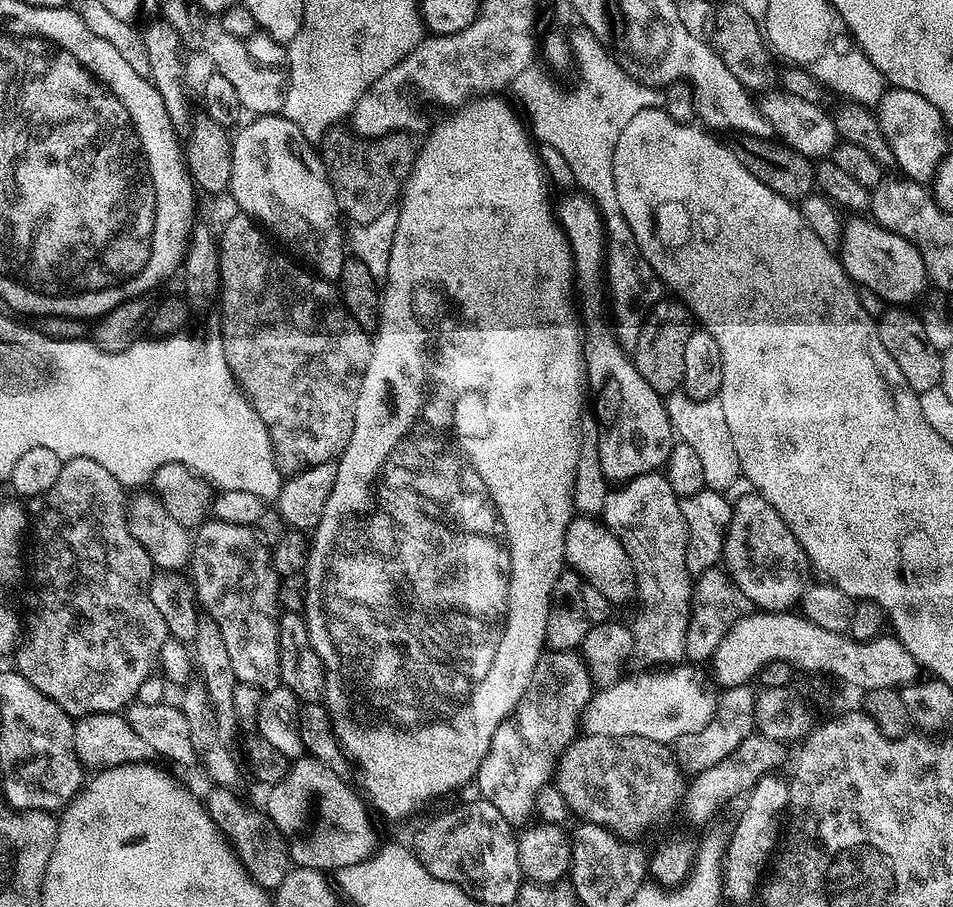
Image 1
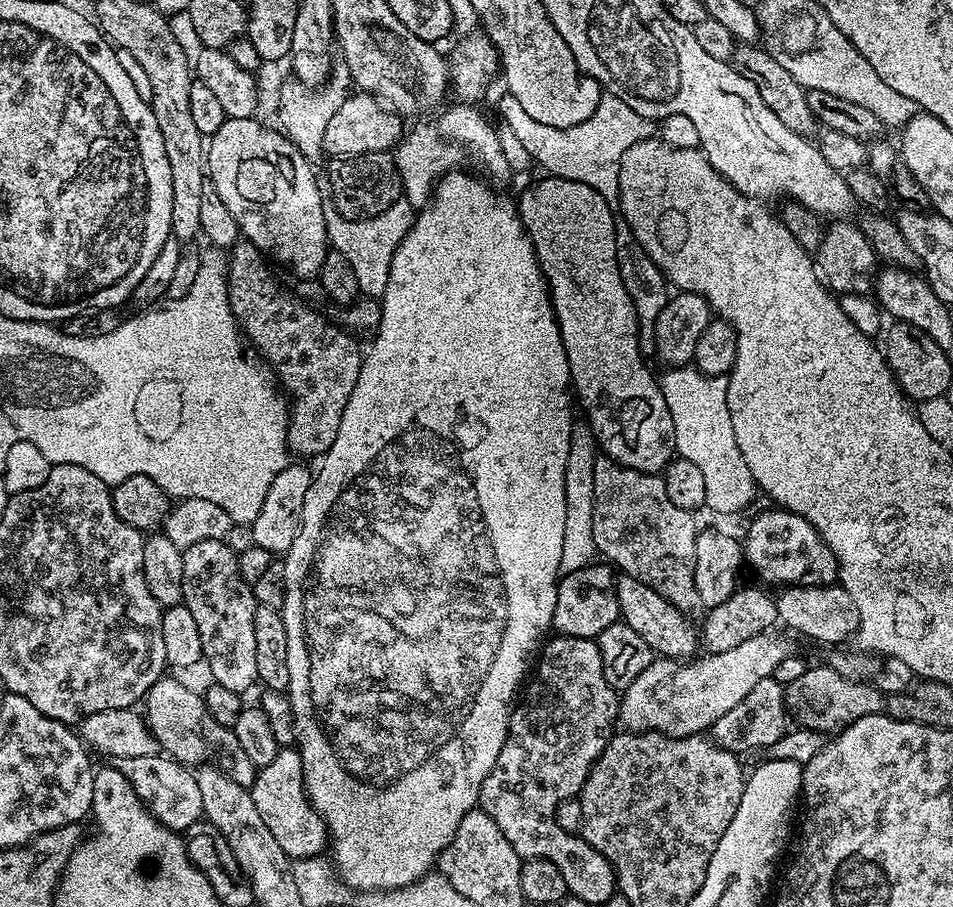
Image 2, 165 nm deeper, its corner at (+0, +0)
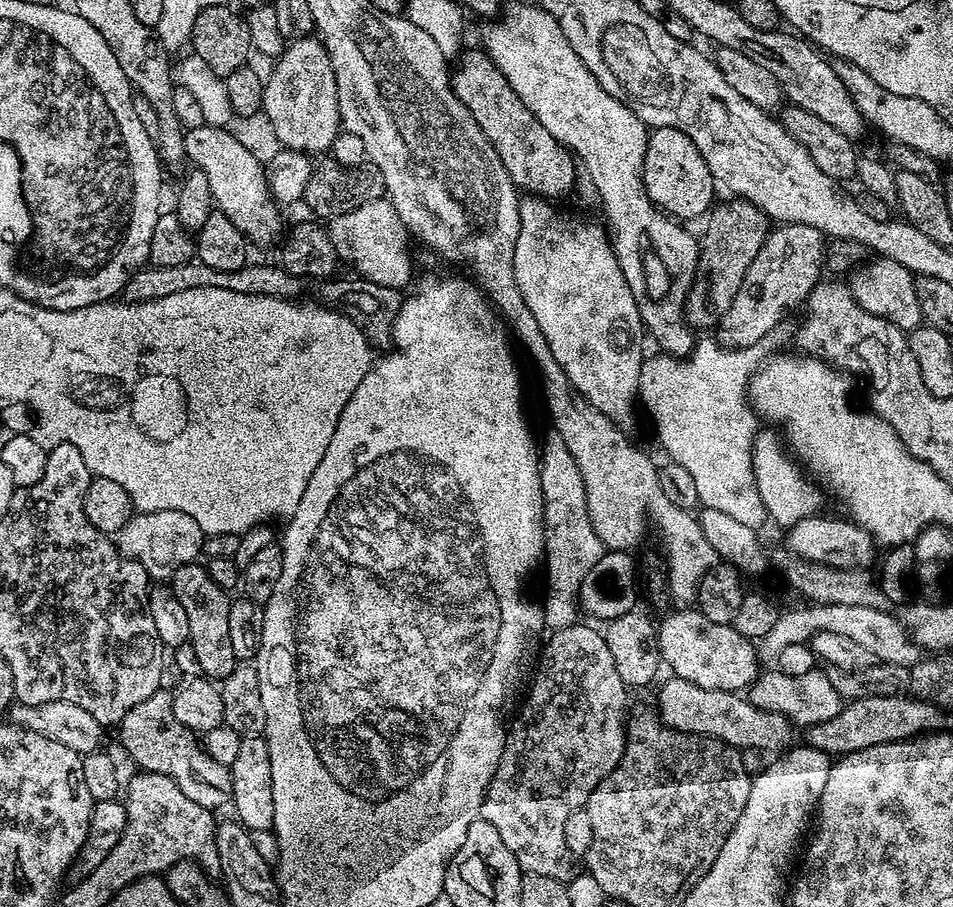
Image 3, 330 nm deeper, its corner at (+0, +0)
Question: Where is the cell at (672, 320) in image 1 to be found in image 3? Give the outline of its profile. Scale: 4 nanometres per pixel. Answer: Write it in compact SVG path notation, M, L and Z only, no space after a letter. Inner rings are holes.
M728 198L725 204L719 204L707 213L708 229L704 232L704 240L702 236L699 241L700 261L696 267L696 281L690 286L690 294L684 303L684 321L693 330L712 330L720 323L722 314L726 314L726 310L730 310L730 302L734 302L734 294L738 294L738 286L742 286L742 278L746 278L746 270L750 270L750 262L754 262L754 254L762 250L762 242L766 242L770 231L768 215L748 200Z

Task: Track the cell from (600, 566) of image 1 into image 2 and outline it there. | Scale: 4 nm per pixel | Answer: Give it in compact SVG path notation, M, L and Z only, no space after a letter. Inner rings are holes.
M620 574L614 580L614 595L620 607L622 623L630 626L634 634L640 635L642 642L646 642L646 646L650 646L657 657L687 662L697 655L697 625L695 628L688 621L691 619L678 611L673 604L669 604L666 598L662 598L662 594L638 582L638 578L634 578L631 574Z

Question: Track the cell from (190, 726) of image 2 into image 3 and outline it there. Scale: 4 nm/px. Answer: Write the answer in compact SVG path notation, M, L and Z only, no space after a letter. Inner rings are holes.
M161 688L146 698L145 702L140 702L132 707L118 725L120 731L120 742L128 754L129 758L136 764L136 768L143 772L150 772L156 774L165 774L170 778L182 792L186 798L193 799L193 801L203 808L209 810L217 810L216 808L225 806L231 801L233 792L232 771L225 764L219 764L206 752L201 746L197 733L189 730L188 727L183 726L178 718L174 716L172 692Z

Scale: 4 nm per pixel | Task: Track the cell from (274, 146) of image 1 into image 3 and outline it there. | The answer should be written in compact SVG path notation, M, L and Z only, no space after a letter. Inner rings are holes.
M208 125L187 129L183 148L185 159L202 169L209 179L217 209L238 226L245 239L254 244L270 244L274 239L279 239L284 228L281 209L272 198L265 165L240 144L229 129Z

